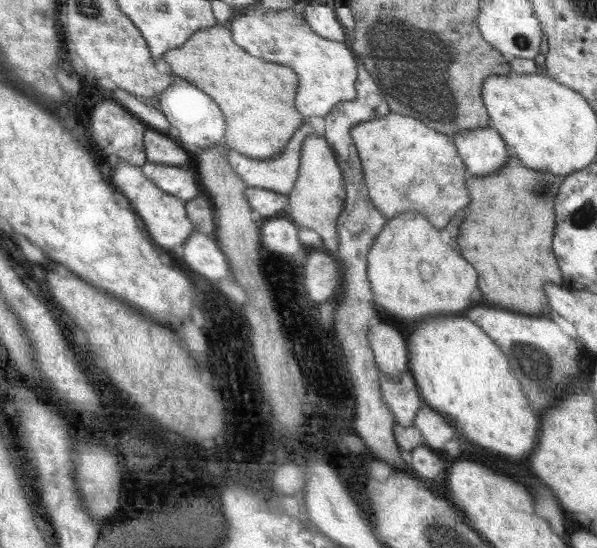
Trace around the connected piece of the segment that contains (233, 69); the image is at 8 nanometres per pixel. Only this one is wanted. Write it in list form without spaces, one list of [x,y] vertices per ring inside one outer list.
[[[213,25],[212,28],[198,30],[181,48],[170,49],[161,58],[168,63],[172,74],[189,81],[207,93],[219,106],[227,121],[225,144],[246,154],[246,157],[267,160],[276,157],[293,137],[293,133],[305,123],[304,115],[297,110],[296,95],[300,78],[289,66],[264,61],[246,53],[233,40],[233,31],[228,25]]]

